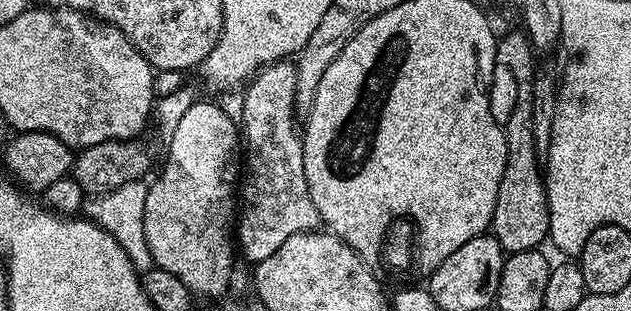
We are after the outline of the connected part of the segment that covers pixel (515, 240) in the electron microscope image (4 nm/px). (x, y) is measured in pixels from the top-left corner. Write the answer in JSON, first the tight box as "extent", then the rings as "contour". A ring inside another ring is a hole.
{"extent":[491,31,549,254],"contour":[[[524,31],[509,32],[497,41],[497,63],[513,75],[517,83],[517,101],[509,112],[509,121],[504,121],[507,142],[507,166],[503,170],[503,182],[499,182],[499,198],[495,198],[495,214],[491,235],[500,242],[507,254],[532,248],[540,249],[549,234],[549,207],[545,193],[543,164],[535,150],[535,134],[531,122],[531,98],[533,97],[533,65],[535,49]]]}

